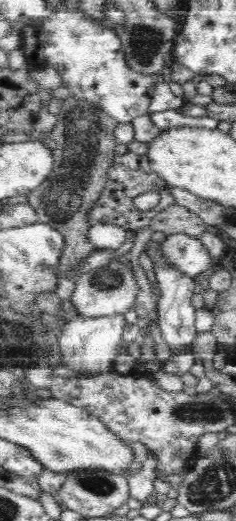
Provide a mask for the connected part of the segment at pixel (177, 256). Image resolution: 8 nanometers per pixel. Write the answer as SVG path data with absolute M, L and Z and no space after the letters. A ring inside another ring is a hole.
M186 233L170 234L164 241L164 250L180 270L188 272L193 278L202 271L217 267L217 260L204 246L200 238Z

